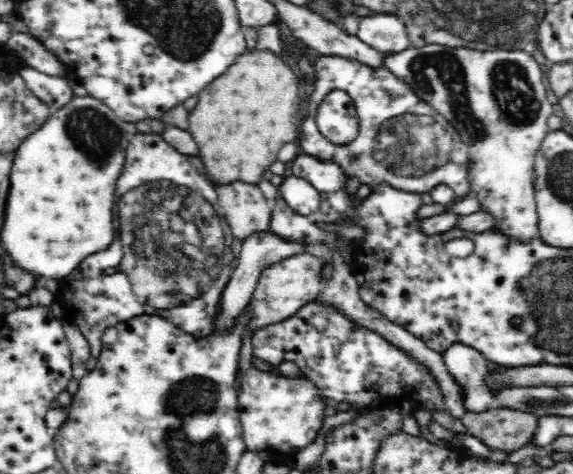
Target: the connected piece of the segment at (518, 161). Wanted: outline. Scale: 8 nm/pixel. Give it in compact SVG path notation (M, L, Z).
M426 45L422 49L406 48L404 51L387 55L384 67L391 71L395 77L402 78L420 99L427 101L444 119L448 119L450 125L460 133L460 139L468 145L468 155L470 155L470 192L464 198L476 198L480 203L479 211L488 213L488 216L494 216L494 225L488 230L514 231L514 235L522 235L522 239L526 239L526 235L539 235L539 215L537 214L537 205L534 203L534 155L538 153L538 147L540 147L540 143L543 143L542 139L549 132L547 121L553 115L553 109L552 104L546 98L542 69L537 59L534 59L532 50L470 51L470 49L450 49L450 47L442 47L442 45Z

